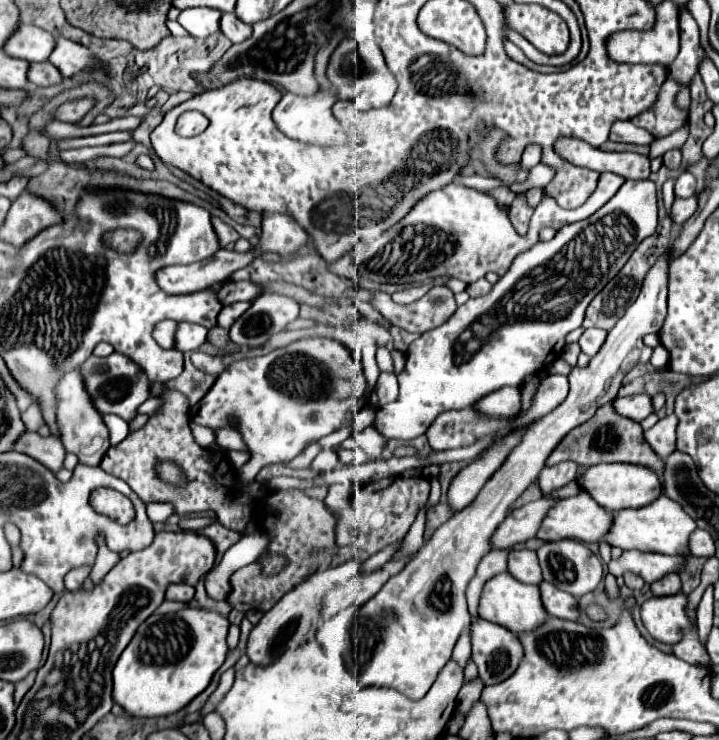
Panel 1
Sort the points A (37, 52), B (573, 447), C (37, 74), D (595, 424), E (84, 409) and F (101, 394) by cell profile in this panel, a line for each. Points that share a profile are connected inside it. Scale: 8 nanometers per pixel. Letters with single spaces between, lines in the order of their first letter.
A
B D
C
E
F

